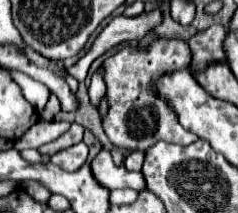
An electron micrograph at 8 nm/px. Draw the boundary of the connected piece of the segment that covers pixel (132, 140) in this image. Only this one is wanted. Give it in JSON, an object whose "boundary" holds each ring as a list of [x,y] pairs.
{"boundary":[[[157,39],[147,47],[125,45],[115,55],[103,61],[103,81],[107,87],[109,111],[103,117],[103,129],[115,147],[131,151],[145,151],[157,141],[169,141],[179,145],[191,145],[199,137],[179,125],[175,113],[151,91],[151,81],[167,71],[187,69],[191,63],[191,51],[187,41]]]}

